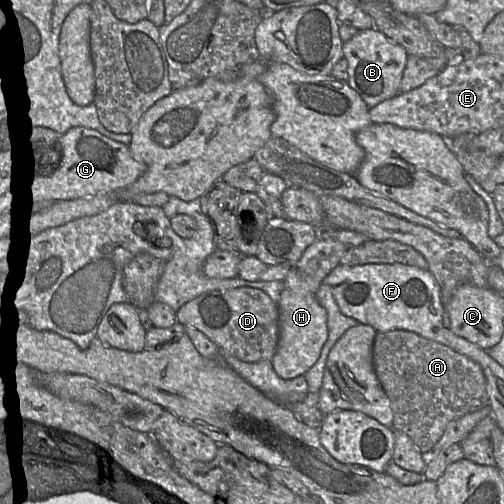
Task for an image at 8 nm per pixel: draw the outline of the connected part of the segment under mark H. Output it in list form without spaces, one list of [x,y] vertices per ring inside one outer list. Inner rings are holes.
[[[318,238],[290,268],[278,302],[279,340],[272,358],[277,375],[293,379],[304,375],[318,360],[328,338],[327,311],[320,305],[316,294],[323,279],[336,268],[348,248],[335,239]]]

